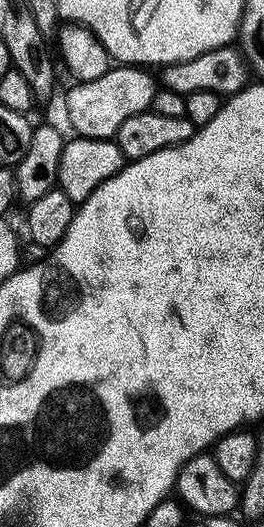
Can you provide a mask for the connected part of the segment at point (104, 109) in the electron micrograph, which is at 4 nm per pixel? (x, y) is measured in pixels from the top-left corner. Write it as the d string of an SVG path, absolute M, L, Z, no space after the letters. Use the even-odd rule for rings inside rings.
M121 66L110 69L99 80L94 82L82 82L74 85L74 90L69 94L69 122L77 129L76 133L83 138L108 138L116 139L119 128L131 120L131 116L148 114L153 109L153 102L159 91L159 82L152 78L150 71L135 66Z

